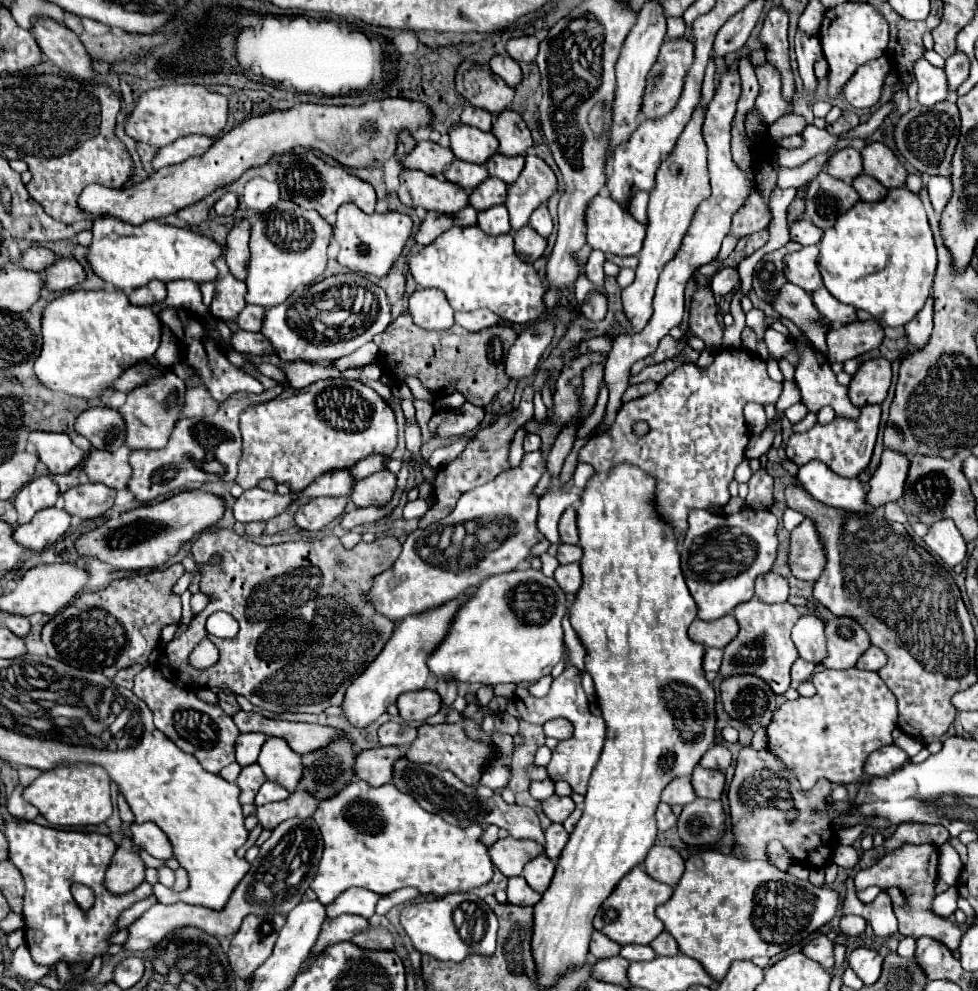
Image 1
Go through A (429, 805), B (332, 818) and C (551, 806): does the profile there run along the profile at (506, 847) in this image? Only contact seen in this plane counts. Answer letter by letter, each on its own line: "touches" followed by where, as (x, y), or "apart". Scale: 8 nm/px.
A: touches (525, 838)
B: touches (489, 858)
C: apart

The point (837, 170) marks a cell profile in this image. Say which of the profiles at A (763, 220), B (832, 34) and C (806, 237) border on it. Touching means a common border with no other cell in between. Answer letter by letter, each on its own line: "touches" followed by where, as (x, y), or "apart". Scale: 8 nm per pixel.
A: apart
B: apart
C: apart

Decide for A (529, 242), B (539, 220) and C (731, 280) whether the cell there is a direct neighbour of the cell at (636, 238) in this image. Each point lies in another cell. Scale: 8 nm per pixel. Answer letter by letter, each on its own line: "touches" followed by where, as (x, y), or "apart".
A: apart
B: apart
C: apart

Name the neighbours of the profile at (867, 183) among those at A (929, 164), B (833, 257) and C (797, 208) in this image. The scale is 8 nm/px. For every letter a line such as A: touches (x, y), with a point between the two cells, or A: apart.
A: apart
B: touches (874, 201)
C: apart

